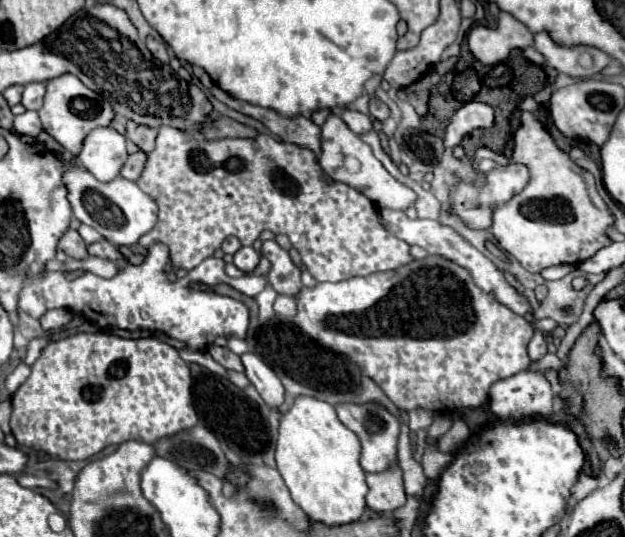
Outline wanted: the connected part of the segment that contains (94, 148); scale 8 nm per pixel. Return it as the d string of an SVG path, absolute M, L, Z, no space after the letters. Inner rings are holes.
M96 127L90 131L78 155L80 163L98 181L112 181L118 177L126 157L126 137L112 127Z

